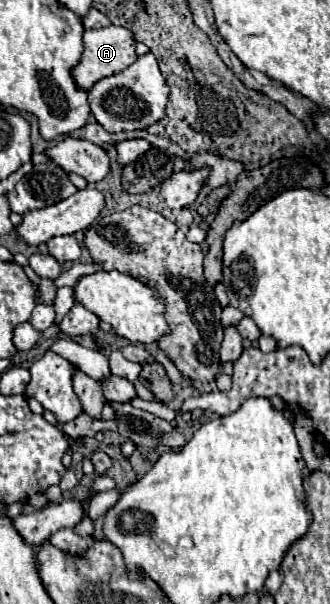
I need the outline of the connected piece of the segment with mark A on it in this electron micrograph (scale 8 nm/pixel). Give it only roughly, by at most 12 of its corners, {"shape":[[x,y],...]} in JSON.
{"shape":[[124,26],[84,32],[74,80],[90,90],[136,62]]}

